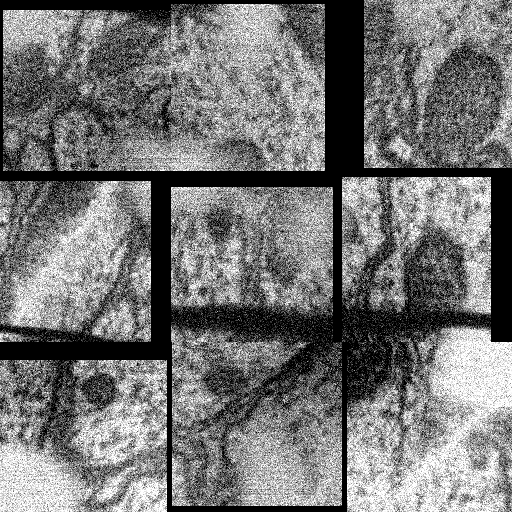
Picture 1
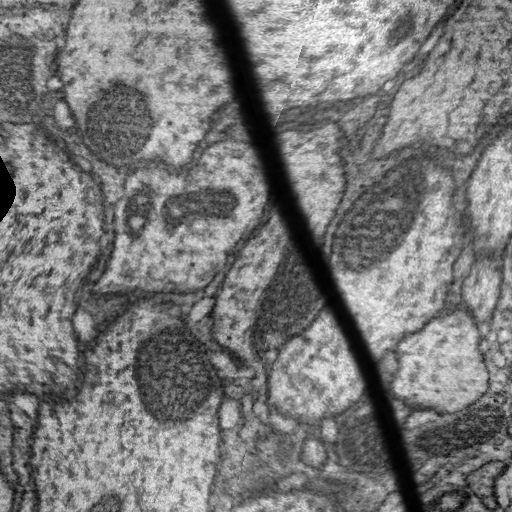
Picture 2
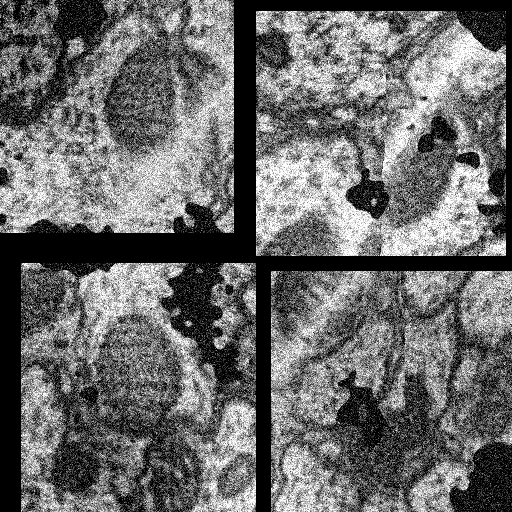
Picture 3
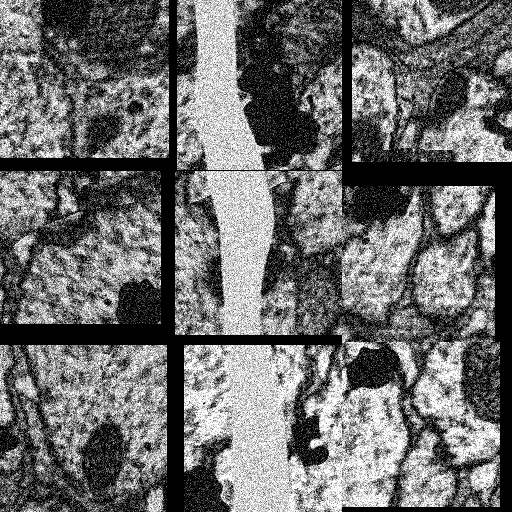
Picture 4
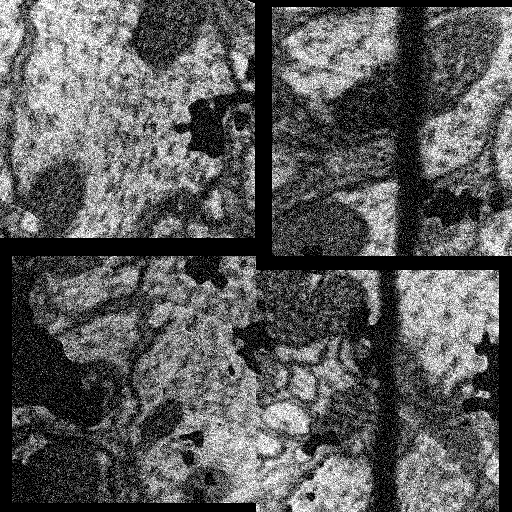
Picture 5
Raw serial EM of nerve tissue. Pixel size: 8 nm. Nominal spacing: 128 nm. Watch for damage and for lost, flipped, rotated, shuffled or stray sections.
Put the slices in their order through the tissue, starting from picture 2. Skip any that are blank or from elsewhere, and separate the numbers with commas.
2, 1, 3, 5, 4

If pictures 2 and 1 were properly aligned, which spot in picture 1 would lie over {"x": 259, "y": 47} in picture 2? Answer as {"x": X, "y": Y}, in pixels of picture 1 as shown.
{"x": 113, "y": 379}

